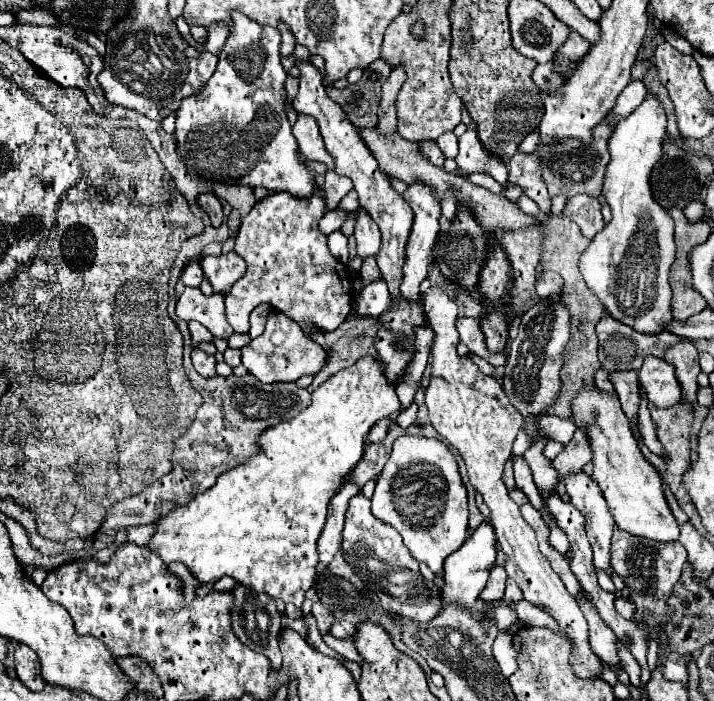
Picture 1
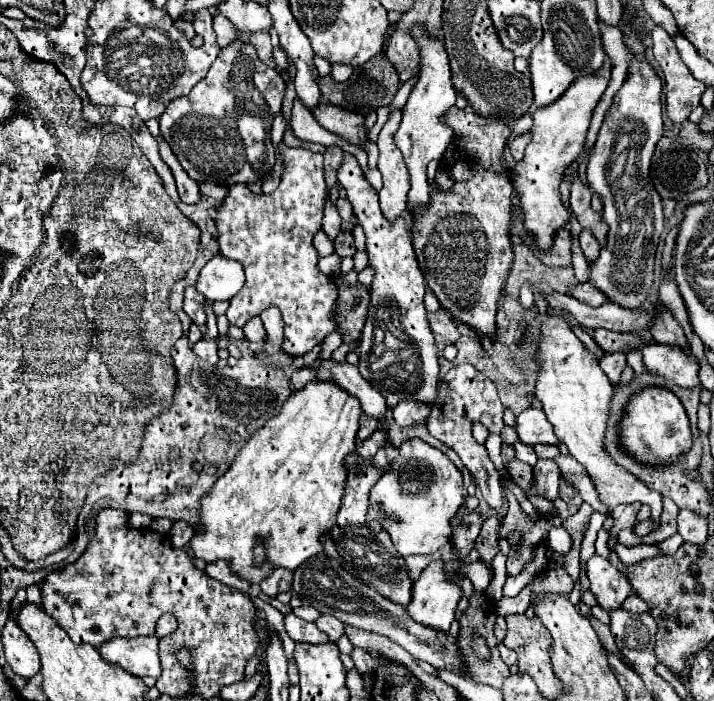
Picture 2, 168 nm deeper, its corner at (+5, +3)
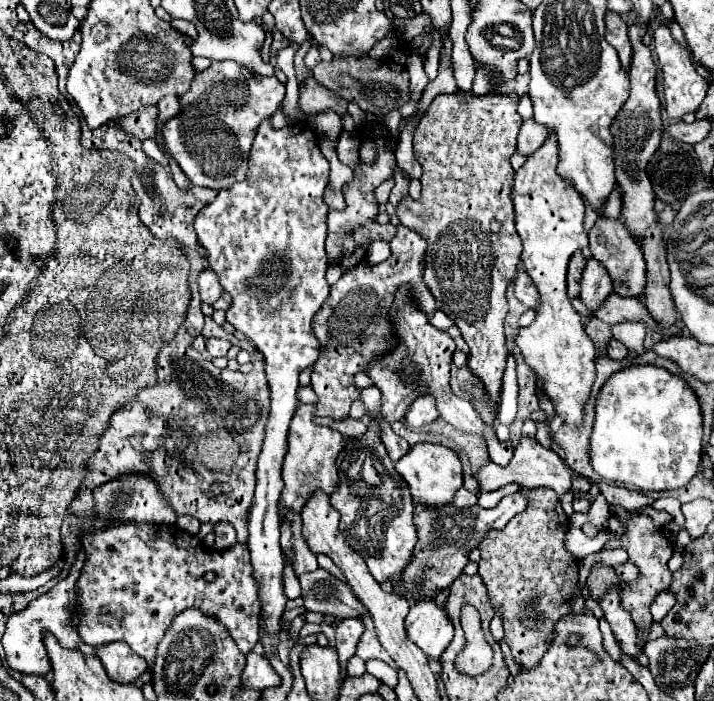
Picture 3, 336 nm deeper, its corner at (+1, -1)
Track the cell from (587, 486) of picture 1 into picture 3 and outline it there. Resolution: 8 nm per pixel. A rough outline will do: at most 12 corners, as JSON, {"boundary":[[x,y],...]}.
{"boundary":[[607,589],[597,603],[619,641],[621,651],[635,659],[635,623],[619,603],[619,593]]}

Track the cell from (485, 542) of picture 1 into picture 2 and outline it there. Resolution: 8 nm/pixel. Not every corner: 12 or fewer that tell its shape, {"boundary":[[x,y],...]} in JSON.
{"boundary":[[433,561],[405,607],[419,625],[447,633],[461,589],[455,565]]}

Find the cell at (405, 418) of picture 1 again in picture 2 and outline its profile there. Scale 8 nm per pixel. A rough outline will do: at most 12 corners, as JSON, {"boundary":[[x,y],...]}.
{"boundary":[[399,401],[393,409],[401,427],[427,423],[429,405]]}

